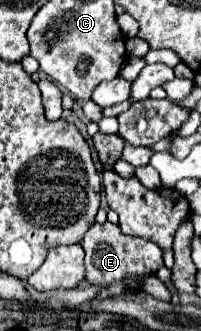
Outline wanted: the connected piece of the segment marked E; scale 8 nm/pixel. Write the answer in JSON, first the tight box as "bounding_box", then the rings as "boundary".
{"bounding_box":[82,223,164,297],"boundary":[[[94,223],[84,239],[82,239],[82,247],[84,247],[84,261],[86,261],[86,281],[90,285],[108,285],[98,297],[114,297],[120,295],[122,291],[138,291],[138,279],[144,275],[150,275],[152,271],[156,273],[164,263],[162,263],[162,249],[142,237],[130,237],[124,235],[120,231],[118,225],[112,223],[104,223],[98,225]]]}

